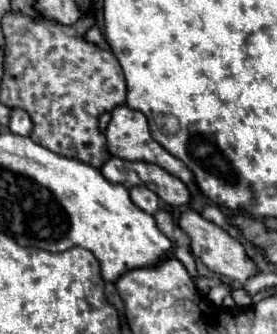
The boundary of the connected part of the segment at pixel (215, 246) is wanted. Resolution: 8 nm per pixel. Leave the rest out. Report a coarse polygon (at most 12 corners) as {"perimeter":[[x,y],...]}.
{"perimeter":[[195,210],[179,226],[193,256],[239,282],[257,274],[243,244]]}

